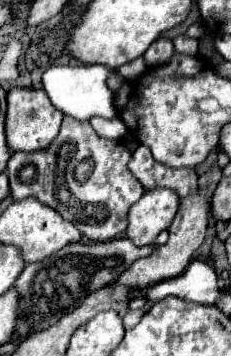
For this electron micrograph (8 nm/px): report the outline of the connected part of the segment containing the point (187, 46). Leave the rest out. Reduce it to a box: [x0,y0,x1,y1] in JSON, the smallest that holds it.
[173,36,199,56]

